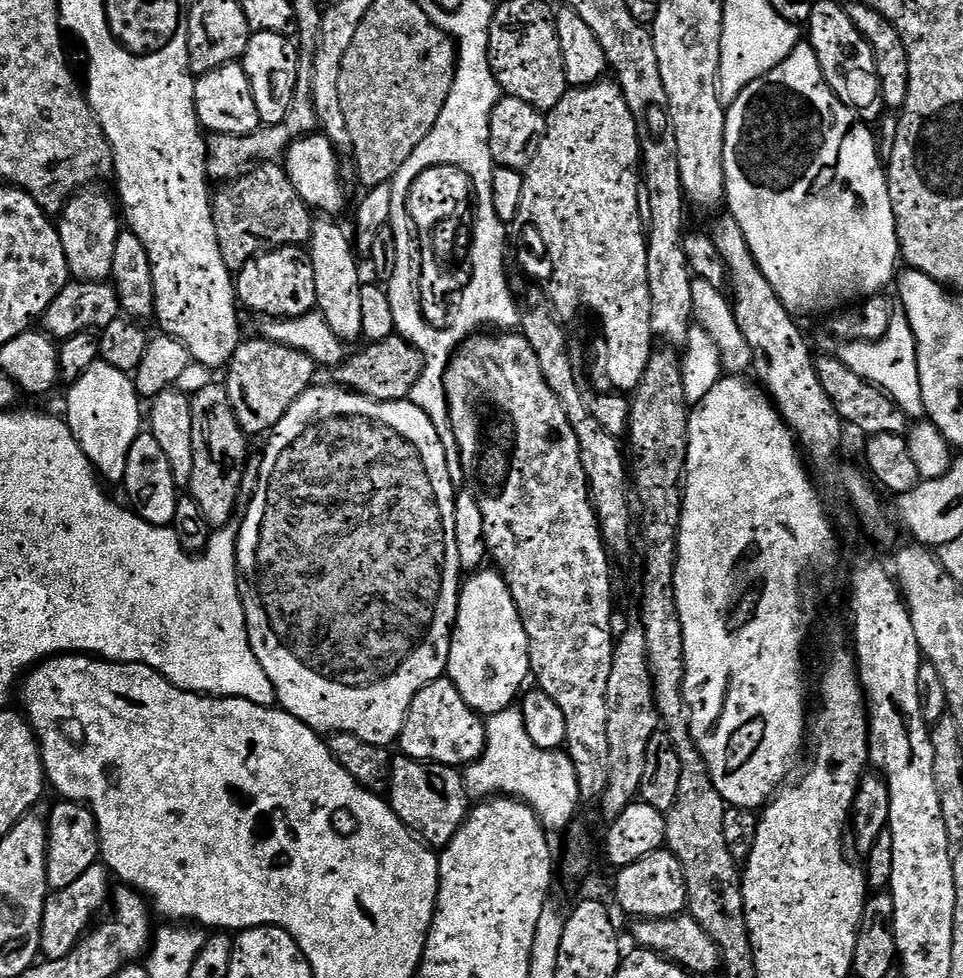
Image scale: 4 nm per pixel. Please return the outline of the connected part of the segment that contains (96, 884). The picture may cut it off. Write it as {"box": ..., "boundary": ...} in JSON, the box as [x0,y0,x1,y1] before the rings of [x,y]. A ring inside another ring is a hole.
{"box":[40,862,110,961],"boundary":[[[97,862],[72,885],[66,886],[61,892],[52,892],[49,895],[42,914],[42,934],[40,935],[40,951],[45,961],[66,958],[66,954],[73,952],[77,944],[84,939],[97,919],[96,911],[103,906],[104,899],[106,899],[105,904],[109,899],[108,879],[110,880],[108,869],[103,863]]]}

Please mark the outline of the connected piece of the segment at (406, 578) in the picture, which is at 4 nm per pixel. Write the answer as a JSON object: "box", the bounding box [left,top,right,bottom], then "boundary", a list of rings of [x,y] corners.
{"box":[236,386,462,746],"boundary":[[[313,386],[308,388],[290,406],[290,410],[282,419],[276,423],[270,435],[267,437],[268,449],[264,452],[264,461],[260,464],[260,481],[252,492],[252,501],[246,506],[248,512],[240,520],[240,533],[238,534],[238,546],[236,547],[236,575],[240,581],[240,600],[244,603],[244,621],[248,627],[250,646],[254,650],[254,658],[266,670],[266,678],[276,691],[279,707],[288,712],[294,718],[298,718],[307,728],[313,728],[317,734],[335,734],[337,732],[349,732],[362,742],[370,742],[381,746],[392,746],[399,741],[400,731],[406,722],[406,714],[414,702],[414,698],[430,682],[441,679],[448,667],[448,655],[450,654],[450,642],[452,641],[452,630],[456,626],[456,611],[460,605],[460,590],[462,587],[462,573],[460,571],[460,559],[458,558],[458,542],[454,539],[454,506],[456,505],[457,485],[454,486],[454,477],[446,466],[446,450],[442,450],[444,437],[434,430],[434,424],[418,406],[410,402],[397,402],[394,404],[382,404],[378,400],[372,400],[368,396],[358,396],[354,392],[339,386],[332,388],[319,388]]]}

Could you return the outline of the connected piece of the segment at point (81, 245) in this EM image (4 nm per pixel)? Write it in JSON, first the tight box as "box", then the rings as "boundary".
{"box":[58,190,122,282],"boundary":[[[81,190],[69,199],[64,211],[59,213],[58,227],[62,238],[62,250],[66,250],[69,273],[76,280],[104,282],[112,274],[114,246],[118,243],[122,231],[122,220],[113,197],[111,200],[104,192],[92,191]]]}

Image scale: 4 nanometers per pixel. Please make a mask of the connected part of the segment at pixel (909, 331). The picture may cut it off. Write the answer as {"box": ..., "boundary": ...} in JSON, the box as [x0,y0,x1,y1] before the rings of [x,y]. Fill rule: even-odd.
{"box":[834,306,924,420],"boundary":[[[899,306],[891,309],[889,328],[880,340],[871,343],[844,342],[835,349],[834,355],[841,360],[854,374],[870,381],[883,392],[888,393],[892,400],[909,419],[918,420],[924,416],[922,402],[922,382],[918,382],[918,350],[914,330],[906,318],[906,310]]]}

